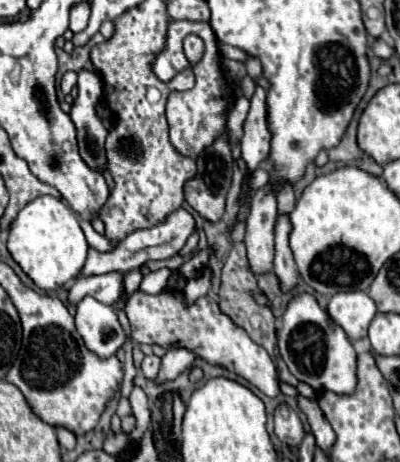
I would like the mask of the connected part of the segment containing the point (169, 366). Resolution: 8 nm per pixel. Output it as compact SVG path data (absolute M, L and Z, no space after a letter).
M171 346L167 350L165 356L165 364L161 366L161 372L157 376L157 382L165 382L165 380L173 380L177 378L185 368L189 368L195 360L193 350L185 350L185 346Z

